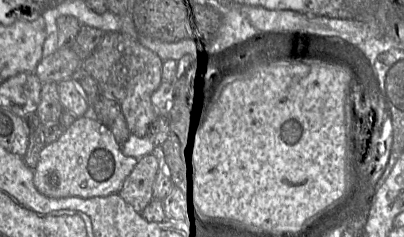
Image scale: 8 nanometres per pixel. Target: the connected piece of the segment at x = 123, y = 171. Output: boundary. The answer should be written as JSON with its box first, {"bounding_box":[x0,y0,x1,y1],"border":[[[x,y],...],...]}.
{"bounding_box":[33,115,137,199],"border":[[[86,115],[76,118],[58,140],[44,146],[33,170],[33,183],[48,198],[100,199],[116,194],[137,163],[122,154],[104,125]]]}

